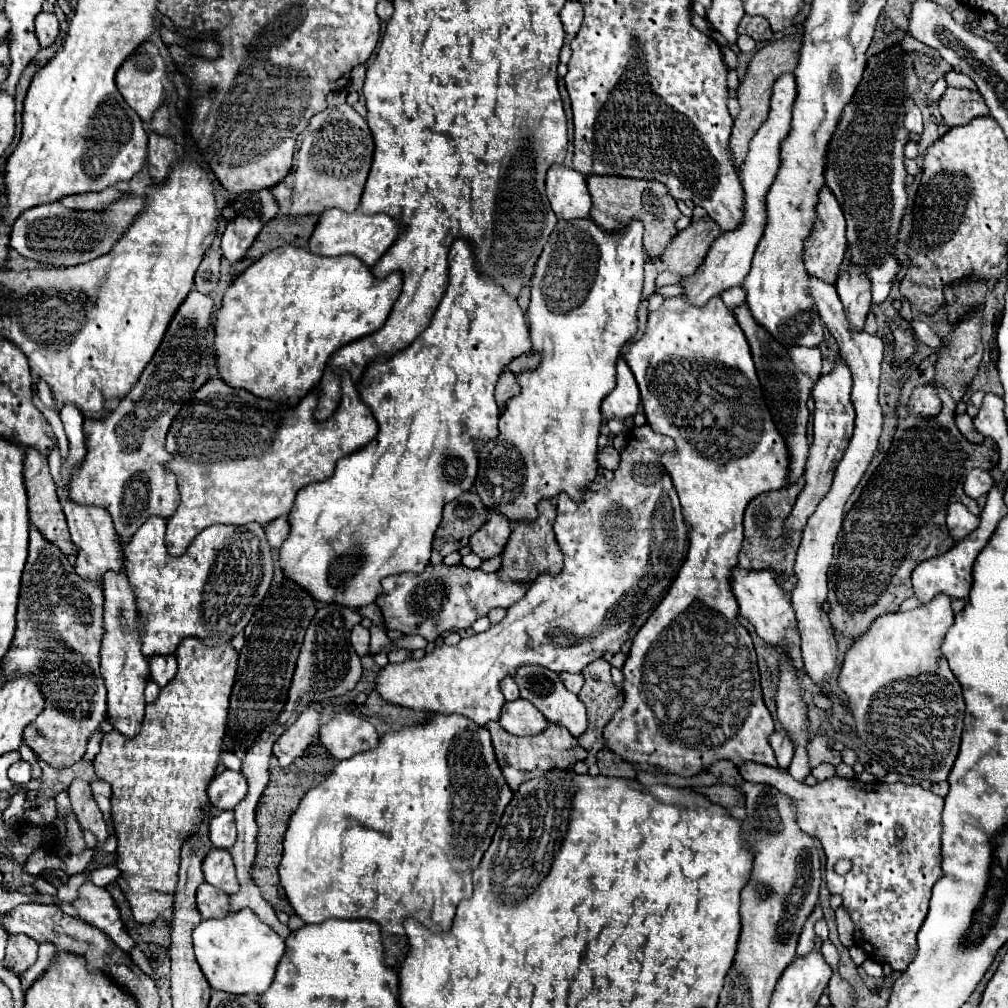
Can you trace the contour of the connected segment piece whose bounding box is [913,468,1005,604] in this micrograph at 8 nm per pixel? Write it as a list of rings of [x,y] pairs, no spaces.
[[[993,468],[993,478],[995,478],[995,486],[993,490],[987,494],[987,504],[981,512],[981,524],[975,532],[971,532],[967,538],[959,540],[951,550],[947,550],[941,556],[923,560],[915,570],[913,570],[913,590],[919,598],[921,604],[929,602],[935,594],[943,592],[951,598],[967,598],[971,592],[971,584],[973,584],[973,562],[979,554],[979,550],[983,550],[985,542],[989,542],[993,530],[997,528],[999,520],[1005,516],[1005,502],[1003,502],[1003,490],[999,490],[999,480],[1001,480],[1001,472],[997,468]]]

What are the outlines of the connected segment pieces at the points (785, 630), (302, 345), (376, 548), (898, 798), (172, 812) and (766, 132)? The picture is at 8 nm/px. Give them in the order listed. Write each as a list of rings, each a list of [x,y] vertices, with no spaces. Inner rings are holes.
[[[735,566],[731,572],[731,590],[739,604],[739,614],[755,626],[755,632],[767,644],[777,646],[777,642],[785,638],[785,642],[789,642],[789,652],[793,654],[793,662],[797,662],[797,670],[801,670],[801,652],[797,650],[799,634],[795,626],[795,612],[791,608],[789,594],[781,594],[781,590],[777,590],[775,574],[771,570],[743,570]]]
[[[293,244],[279,246],[239,274],[223,296],[223,306],[215,320],[219,374],[229,386],[245,386],[255,396],[297,404],[307,392],[319,386],[323,370],[335,350],[377,332],[385,324],[401,286],[401,272],[377,278],[371,274],[371,268],[353,254],[327,258]]]
[[[457,238],[453,242],[451,250],[449,250],[449,284],[447,284],[447,290],[445,290],[439,306],[435,308],[435,312],[431,316],[429,326],[405,350],[399,350],[399,352],[389,354],[389,356],[383,354],[381,358],[375,358],[373,362],[369,362],[365,366],[361,380],[357,382],[361,400],[371,408],[371,412],[373,412],[373,416],[379,424],[377,438],[373,442],[369,442],[367,446],[363,446],[361,450],[341,458],[335,466],[333,476],[329,476],[321,482],[313,482],[297,494],[293,510],[289,514],[291,534],[279,548],[279,564],[285,572],[285,576],[293,578],[299,586],[305,586],[305,590],[309,590],[313,594],[313,598],[319,598],[321,602],[341,602],[343,606],[359,608],[359,606],[367,606],[367,604],[375,602],[377,594],[381,594],[381,580],[385,576],[401,574],[401,572],[415,572],[417,574],[421,568],[425,568],[429,564],[431,542],[433,542],[435,530],[441,522],[443,506],[447,502],[455,500],[457,496],[461,496],[463,492],[467,492],[473,486],[475,476],[477,476],[479,450],[487,440],[497,436],[497,404],[495,404],[495,398],[493,398],[497,378],[499,378],[505,364],[509,364],[515,356],[523,356],[527,352],[529,352],[529,332],[527,332],[527,326],[525,326],[523,310],[517,304],[517,298],[507,294],[507,290],[503,286],[499,286],[493,278],[489,278],[487,274],[481,274],[479,268],[477,268],[477,258],[473,254],[471,242]]]
[[[745,762],[739,766],[739,774],[743,780],[771,784],[783,794],[793,796],[797,802],[797,824],[809,836],[821,840],[825,856],[827,856],[827,888],[831,894],[839,894],[843,898],[843,908],[851,916],[855,924],[853,940],[867,954],[869,960],[879,964],[889,964],[895,972],[905,972],[917,952],[917,932],[927,916],[927,906],[931,898],[933,884],[943,876],[941,870],[941,812],[943,798],[933,794],[931,790],[921,788],[919,784],[863,784],[859,780],[847,780],[833,776],[829,780],[817,782],[815,786],[801,784],[789,776],[787,770],[779,766],[765,766],[757,762]],[[897,828],[903,828],[905,836],[897,838]],[[837,860],[851,860],[851,870],[845,876],[835,872]]]
[[[185,638],[179,644],[175,656],[179,670],[175,678],[165,688],[161,688],[157,700],[147,704],[139,734],[127,738],[113,728],[103,736],[101,750],[93,760],[97,776],[109,782],[113,788],[113,824],[119,840],[117,868],[121,870],[117,884],[129,900],[133,918],[141,924],[149,924],[149,920],[155,920],[157,916],[171,920],[181,842],[197,830],[197,822],[201,822],[201,818],[205,818],[205,814],[211,810],[207,786],[219,764],[227,728],[229,696],[237,674],[237,650],[231,646],[231,642],[209,646],[201,642],[201,638]]]
[[[785,74],[781,76],[775,86],[773,86],[773,96],[771,96],[771,110],[769,110],[769,118],[767,122],[757,130],[757,134],[753,136],[753,140],[749,142],[749,152],[739,168],[739,178],[741,178],[741,186],[745,192],[745,206],[743,206],[743,220],[735,230],[727,230],[721,232],[711,248],[707,258],[703,260],[703,264],[697,268],[697,272],[687,278],[681,280],[681,284],[685,286],[685,298],[697,306],[703,306],[709,298],[721,294],[727,288],[733,286],[741,286],[741,282],[745,280],[747,272],[749,272],[749,264],[751,258],[755,254],[755,246],[759,244],[763,230],[765,230],[765,222],[767,222],[767,206],[765,206],[765,196],[769,192],[769,186],[773,184],[777,170],[781,166],[781,142],[789,136],[791,130],[791,110],[797,98],[797,82],[793,74]]]

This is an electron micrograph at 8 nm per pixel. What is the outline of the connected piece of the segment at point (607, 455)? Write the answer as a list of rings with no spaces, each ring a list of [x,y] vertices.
[[[607,446],[607,448],[599,450],[597,456],[599,456],[597,462],[599,462],[601,468],[605,468],[605,470],[617,470],[617,466],[619,466],[619,452],[613,446]]]

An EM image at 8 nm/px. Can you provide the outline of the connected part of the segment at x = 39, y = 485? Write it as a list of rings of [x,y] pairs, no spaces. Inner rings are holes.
[[[27,448],[23,476],[25,476],[27,498],[29,498],[31,524],[35,524],[45,538],[49,538],[53,544],[57,544],[63,554],[67,554],[67,556],[77,554],[77,546],[71,542],[71,536],[69,536],[69,530],[67,530],[67,520],[65,520],[63,508],[59,504],[57,492],[55,492],[55,482],[53,482],[51,474],[49,474],[49,468],[47,468],[47,456],[41,454],[37,448]]]

